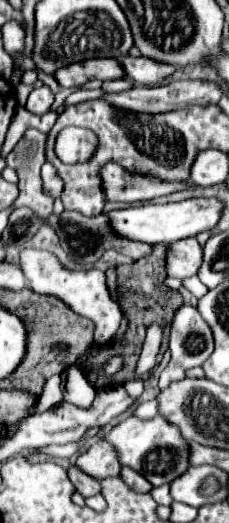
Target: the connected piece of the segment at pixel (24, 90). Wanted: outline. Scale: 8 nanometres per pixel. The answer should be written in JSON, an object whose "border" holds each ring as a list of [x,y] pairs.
{"border":[[[37,80],[33,85],[25,85],[20,83],[16,87],[16,98],[19,105],[24,106],[26,104],[27,98],[32,90],[43,86],[44,83],[41,80]]]}

